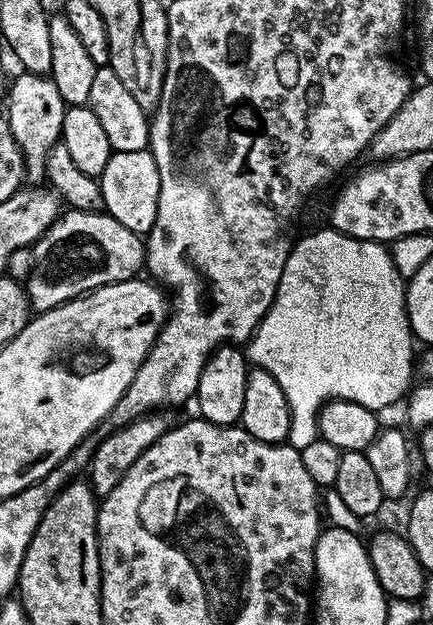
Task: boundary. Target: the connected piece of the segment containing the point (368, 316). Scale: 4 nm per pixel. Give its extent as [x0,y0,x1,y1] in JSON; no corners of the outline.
[247,227,415,450]

